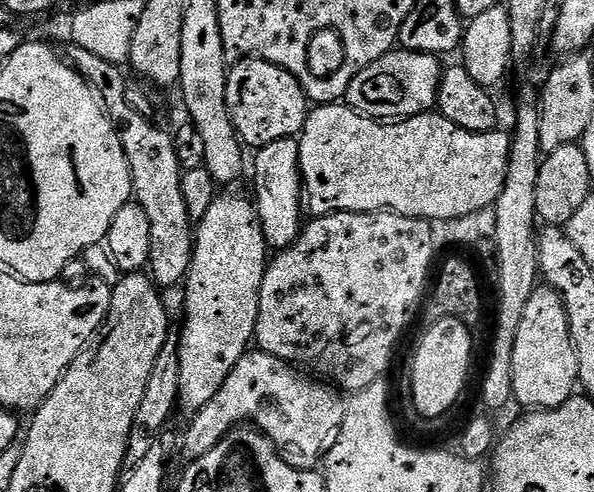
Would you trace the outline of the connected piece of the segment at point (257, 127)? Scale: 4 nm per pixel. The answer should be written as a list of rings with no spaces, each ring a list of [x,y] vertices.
[[[251,58],[237,61],[226,74],[226,101],[238,138],[250,150],[268,146],[268,142],[276,142],[280,138],[301,137],[302,128],[306,125],[308,115],[306,91],[302,89],[295,76],[288,74],[288,70],[267,60]]]

